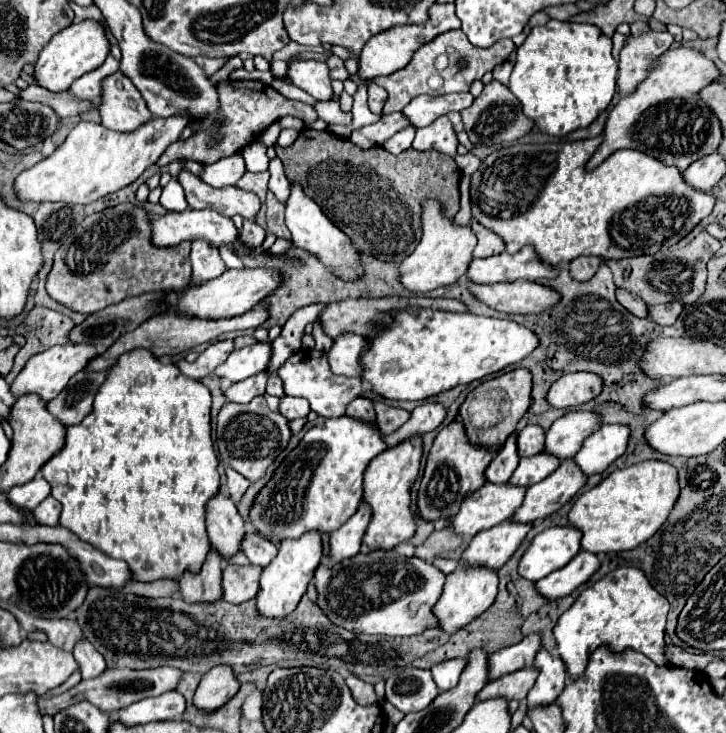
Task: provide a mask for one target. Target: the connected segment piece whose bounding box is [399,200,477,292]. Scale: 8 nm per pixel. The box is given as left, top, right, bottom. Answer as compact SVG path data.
M427 200L423 202L423 238L413 250L411 256L399 266L399 278L405 290L409 292L431 292L439 286L449 286L457 282L469 268L471 252L477 244L475 234L469 226L457 228L441 214L439 202Z

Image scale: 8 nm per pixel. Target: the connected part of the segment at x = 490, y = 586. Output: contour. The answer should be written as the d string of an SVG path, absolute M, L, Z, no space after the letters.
M467 564L457 566L451 574L447 574L443 594L435 604L435 616L439 618L439 626L447 632L455 632L469 624L479 614L483 614L497 596L497 584L499 584L497 572L489 570L487 566L467 566Z

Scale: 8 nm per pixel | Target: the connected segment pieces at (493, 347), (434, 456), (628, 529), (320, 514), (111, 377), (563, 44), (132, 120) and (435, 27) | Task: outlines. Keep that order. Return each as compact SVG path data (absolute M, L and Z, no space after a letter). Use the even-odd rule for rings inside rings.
M417 310L395 314L395 322L379 334L379 338L371 340L367 352L363 354L363 380L371 382L373 390L391 400L423 400L435 396L443 390L455 388L459 384L469 384L483 376L495 374L505 366L519 364L541 344L539 336L531 332L527 326L511 320L487 318L477 314L451 314L441 310Z
M459 420L447 424L437 436L435 442L429 450L427 456L427 464L425 464L425 474L421 478L421 490L419 490L419 498L417 498L417 510L419 516L427 522L435 522L435 520L449 520L459 512L461 502L469 496L469 492L479 490L479 486L483 486L487 482L485 478L485 470L489 466L489 462L493 460L491 450L483 450L473 446L463 430L463 424Z
M643 460L623 470L613 470L593 490L583 492L569 510L569 524L583 532L581 548L593 554L623 552L647 542L667 522L679 498L679 474L663 460Z
M343 414L313 426L259 492L251 510L255 530L271 536L277 544L281 538L299 538L307 530L335 532L361 504L365 468L385 448L387 444L375 422Z
M143 348L121 354L119 360L107 372L105 382L99 386L91 414L87 414L81 424L67 428L63 448L57 454L53 454L41 468L43 478L51 484L51 496L63 504L59 524L69 528L71 532L75 532L81 540L85 540L85 542L93 544L95 548L103 550L111 558L125 560L129 564L131 572L135 574L137 582L153 582L153 580L159 580L159 578L179 578L185 570L197 572L201 568L203 560L205 560L207 550L211 548L207 532L205 532L205 504L219 490L219 472L217 472L217 458L215 458L213 440L211 440L211 416L209 416L209 412L211 412L211 392L209 392L209 388L205 384L181 374L177 364L163 362L155 354L151 354L149 350L143 350ZM59 474L65 474L67 480L61 482Z
M549 20L545 26L537 26L529 32L527 40L517 48L515 68L509 80L511 92L521 100L523 112L549 136L565 136L577 128L589 126L601 110L605 110L615 94L617 84L617 62L611 56L613 42L609 36L593 24Z
M121 70L103 78L97 110L101 114L101 124L119 132L135 130L135 126L151 118L139 90Z
M435 4L431 6L431 14L429 14L429 22L425 24L409 24L409 26L393 26L391 30L385 30L383 34L377 34L375 38L371 38L361 54L359 54L359 76L363 80L373 80L377 76L389 76L393 72L397 72L399 68L405 68L409 64L409 60L413 58L415 50L419 50L425 42L433 40L435 36L439 36L441 32L449 30L449 28L459 28L459 18L457 14L453 16L455 6L453 4Z

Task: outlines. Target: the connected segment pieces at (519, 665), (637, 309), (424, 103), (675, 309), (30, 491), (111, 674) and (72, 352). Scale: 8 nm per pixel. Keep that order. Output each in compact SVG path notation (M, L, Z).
M529 634L519 644L495 652L493 656L489 656L489 680L497 680L505 674L523 670L523 666L531 666L539 648L541 648L539 636Z
M623 288L617 290L617 298L619 298L619 302L621 302L631 314L635 314L635 316L639 316L639 318L647 318L647 304L643 302L643 298L639 298L639 296L623 290Z
M471 92L445 94L445 96L419 96L419 98L413 98L413 102L409 102L403 108L403 112L407 112L415 128L421 128L431 124L439 116L465 110L467 106L471 106L471 102L473 102Z
M671 302L671 304L659 304L659 306L651 306L649 308L649 318L653 322L659 322L661 326L669 326L673 324L679 314L683 312L685 304L683 302Z
M35 478L35 480L15 486L7 492L7 498L11 502L15 502L17 506L23 506L27 510L35 510L39 506L39 502L45 500L47 496L49 496L49 484L43 478Z
M161 666L161 668L151 668L151 670L129 670L129 668L109 668L105 670L99 678L91 678L91 680L81 680L75 688L71 688L69 692L51 698L51 700L39 700L39 708L41 714L55 714L63 708L67 708L69 704L73 704L79 698L89 700L91 704L95 704L99 710L105 712L119 712L121 708L127 708L129 704L135 704L143 698L149 696L159 696L165 692L171 692L177 688L179 680L183 676L183 670L179 668L171 668L171 666Z
M71 342L63 344L63 346L51 346L49 350L39 352L33 358L29 358L25 368L19 372L19 376L11 384L11 394L15 398L25 396L25 394L37 394L43 402L49 402L67 386L67 382L73 374L77 374L79 370L83 370L87 366L87 362L95 354L97 354L95 346L83 346L83 344L71 344Z

